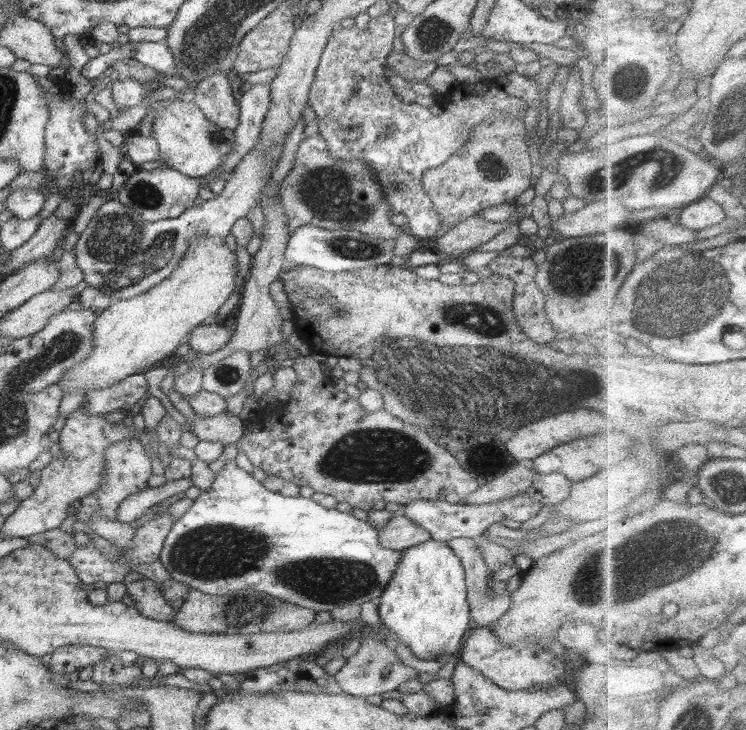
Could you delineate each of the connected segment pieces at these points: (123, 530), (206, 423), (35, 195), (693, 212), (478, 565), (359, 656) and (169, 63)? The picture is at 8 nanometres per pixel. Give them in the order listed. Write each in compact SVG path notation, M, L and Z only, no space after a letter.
M150 510L144 513L140 519L129 524L118 521L108 521L108 519L104 519L104 516L92 516L92 519L90 519L87 524L95 534L110 541L113 546L126 548L127 553L134 531L140 528L140 526L152 522L158 515L160 515L158 512Z
M174 388L168 398L174 408L188 419L188 426L193 428L192 432L200 441L218 442L225 447L242 437L246 422L240 420L239 416L223 413L214 417L200 417Z
M26 189L11 192L10 196L3 201L8 212L22 220L30 220L38 215L48 197L48 190Z
M706 196L698 203L685 206L680 222L690 230L700 231L726 221L728 218L726 216L728 216L726 210L716 200Z
M452 538L448 544L460 557L465 570L467 601L474 626L487 627L496 622L511 605L511 593L496 595L491 590L489 568L472 538Z
M363 635L357 653L347 659L343 668L334 676L345 693L365 698L376 694L393 693L408 679L416 679L414 668L404 665L394 651L394 645L373 635Z
M134 43L134 52L132 58L138 60L141 64L149 66L164 76L177 76L176 61L174 55L168 49L165 43Z

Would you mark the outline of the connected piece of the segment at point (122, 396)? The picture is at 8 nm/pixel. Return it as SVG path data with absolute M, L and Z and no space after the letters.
M144 372L127 376L103 390L90 390L86 393L86 413L88 415L106 415L118 409L129 411L144 398L148 382Z

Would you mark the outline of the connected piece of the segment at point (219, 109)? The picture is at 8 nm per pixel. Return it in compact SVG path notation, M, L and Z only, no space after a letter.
M217 72L198 82L193 102L204 116L224 130L234 130L239 123L239 106L232 95L226 72Z

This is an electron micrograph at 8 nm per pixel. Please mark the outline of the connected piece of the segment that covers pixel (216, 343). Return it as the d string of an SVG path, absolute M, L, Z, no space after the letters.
M217 323L196 325L188 334L185 342L189 345L190 354L207 355L220 350L233 335L232 331L228 331L226 327Z

